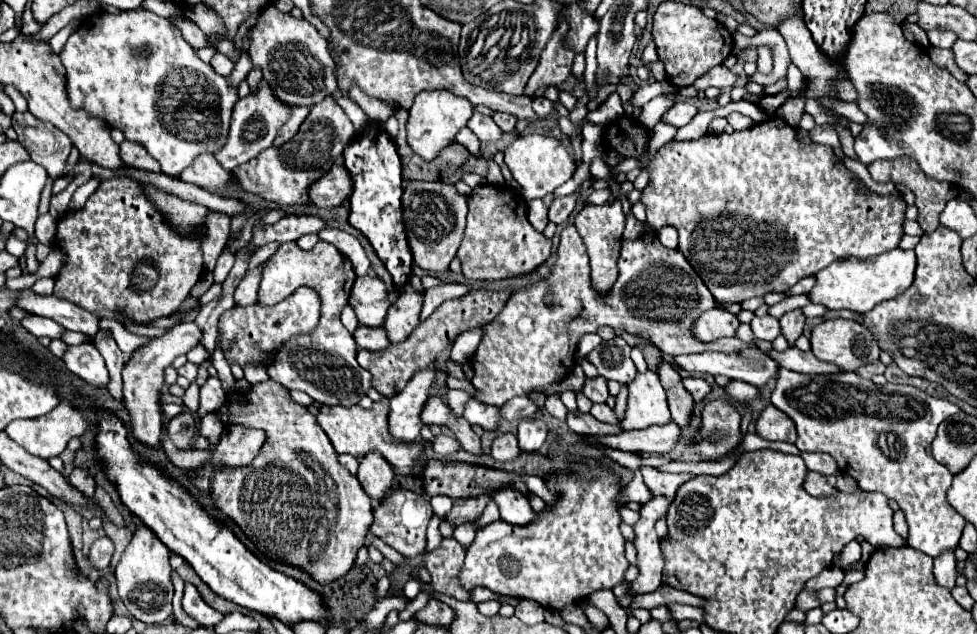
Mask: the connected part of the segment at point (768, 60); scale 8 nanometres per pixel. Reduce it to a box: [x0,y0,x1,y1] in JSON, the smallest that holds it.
[758,46,772,72]

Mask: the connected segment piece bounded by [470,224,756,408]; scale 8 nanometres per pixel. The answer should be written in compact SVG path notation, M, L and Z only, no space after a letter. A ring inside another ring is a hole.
M568 224L560 234L558 262L552 268L550 278L512 294L504 310L484 326L486 334L470 360L474 366L474 398L482 404L500 408L510 398L526 394L530 388L564 380L574 368L578 338L586 332L596 332L600 326L612 326L614 330L620 328L628 334L642 336L670 356L702 350L722 350L732 354L746 346L756 348L738 338L724 338L710 342L710 346L702 346L702 342L690 338L690 322L694 322L704 310L714 308L716 302L680 250L662 246L656 232L646 232L638 240L624 240L618 266L620 274L612 292L594 294L594 288L590 286L586 246L576 226ZM546 292L554 296L552 308L544 304Z

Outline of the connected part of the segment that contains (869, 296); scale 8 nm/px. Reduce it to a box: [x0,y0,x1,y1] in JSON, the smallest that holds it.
[808,248,916,312]

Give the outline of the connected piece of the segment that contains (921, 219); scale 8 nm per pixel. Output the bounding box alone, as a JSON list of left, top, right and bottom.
[868,156,958,232]

